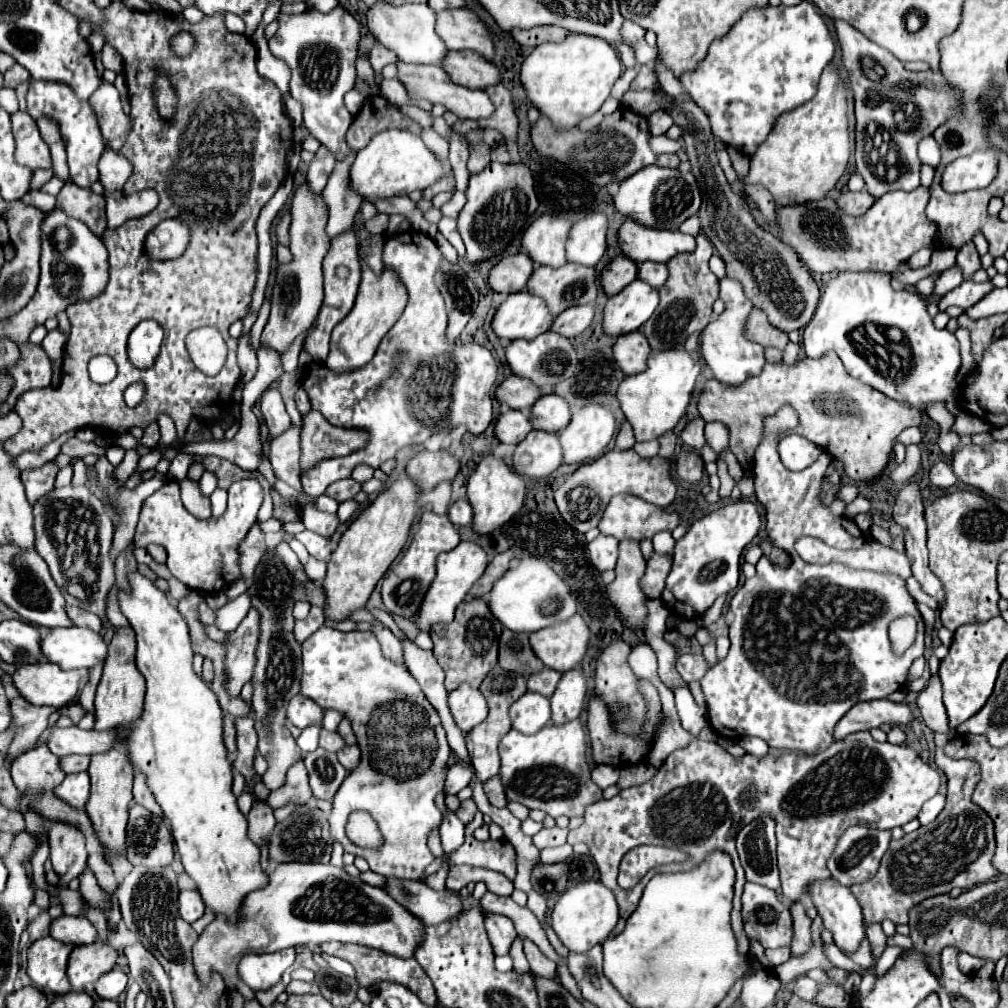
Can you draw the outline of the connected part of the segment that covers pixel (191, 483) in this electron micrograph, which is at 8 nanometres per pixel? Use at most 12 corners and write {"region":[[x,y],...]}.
{"region":[[180,480],[182,502],[202,520],[212,516],[210,498],[198,480]]}

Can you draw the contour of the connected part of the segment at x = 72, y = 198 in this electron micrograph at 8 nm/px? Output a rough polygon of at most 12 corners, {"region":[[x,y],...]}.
{"region":[[64,184],[58,210],[96,236],[106,228],[104,196]]}

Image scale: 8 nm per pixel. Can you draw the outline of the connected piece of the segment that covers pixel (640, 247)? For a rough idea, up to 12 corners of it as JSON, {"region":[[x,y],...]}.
{"region":[[626,220],[618,246],[636,264],[692,252],[696,238]]}

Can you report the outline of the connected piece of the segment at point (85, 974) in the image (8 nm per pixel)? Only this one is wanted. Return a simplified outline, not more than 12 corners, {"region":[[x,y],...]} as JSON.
{"region":[[102,940],[76,946],[68,960],[74,990],[116,966],[118,952]]}

